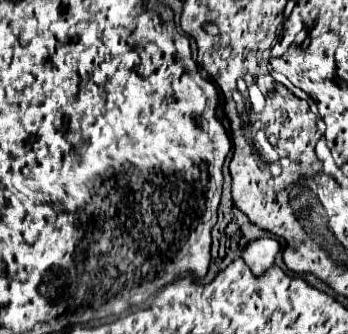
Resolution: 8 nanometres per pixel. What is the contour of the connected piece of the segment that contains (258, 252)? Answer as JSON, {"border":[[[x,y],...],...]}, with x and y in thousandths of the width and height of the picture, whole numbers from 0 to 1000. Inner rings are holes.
{"border":[[[747,713],[747,719],[724,719],[707,731],[707,743],[695,749],[695,772],[718,796],[718,808],[736,826],[747,826],[787,790],[799,749],[805,749],[805,737],[793,719]]]}

